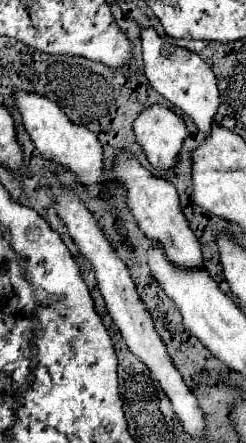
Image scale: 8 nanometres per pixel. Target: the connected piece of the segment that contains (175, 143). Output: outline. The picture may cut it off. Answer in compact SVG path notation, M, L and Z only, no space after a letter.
M164 106L148 108L134 122L136 142L146 152L148 162L156 170L172 170L178 164L178 154L188 136L180 116Z

